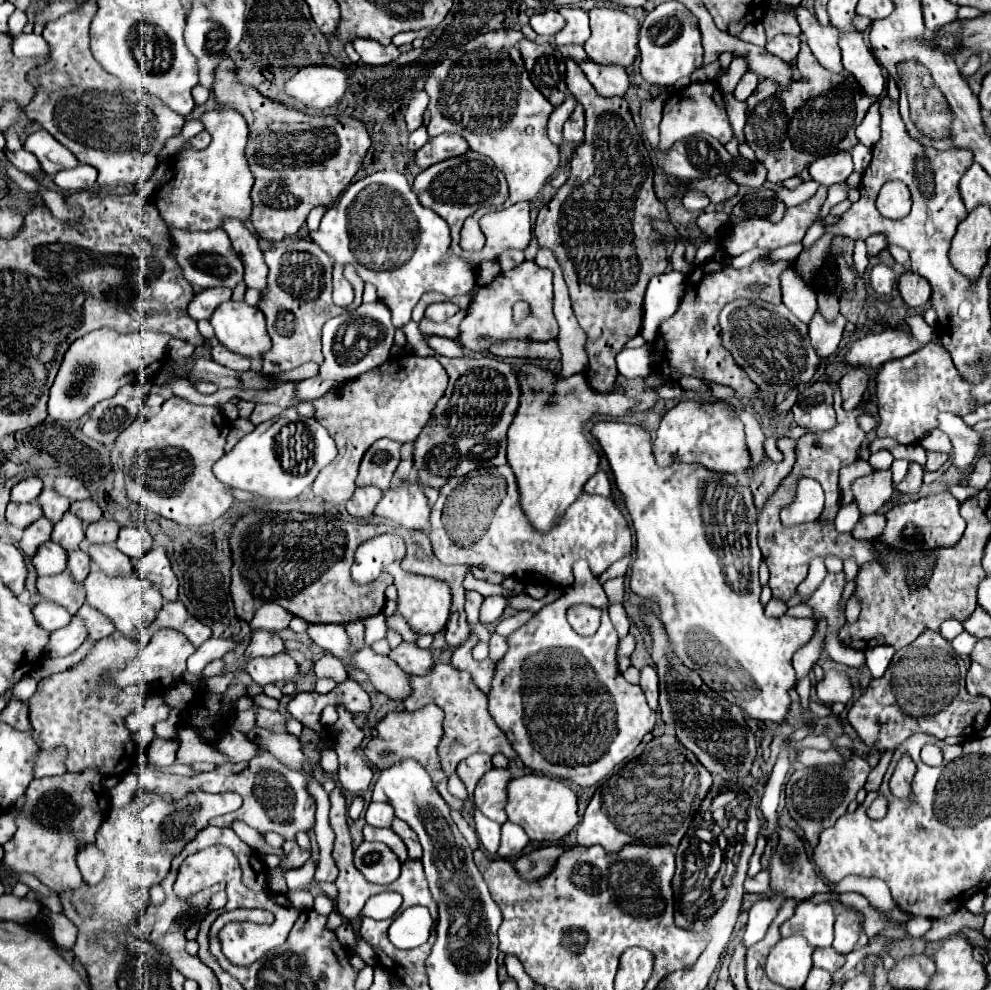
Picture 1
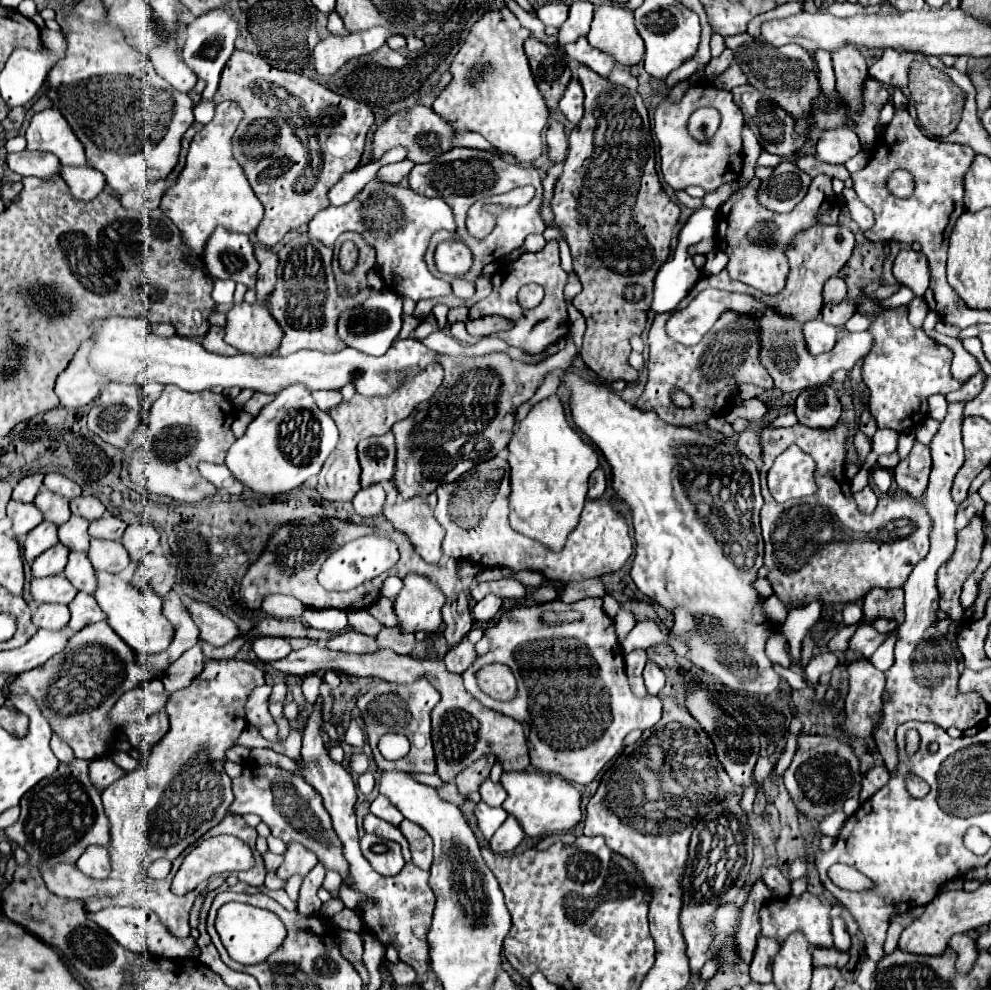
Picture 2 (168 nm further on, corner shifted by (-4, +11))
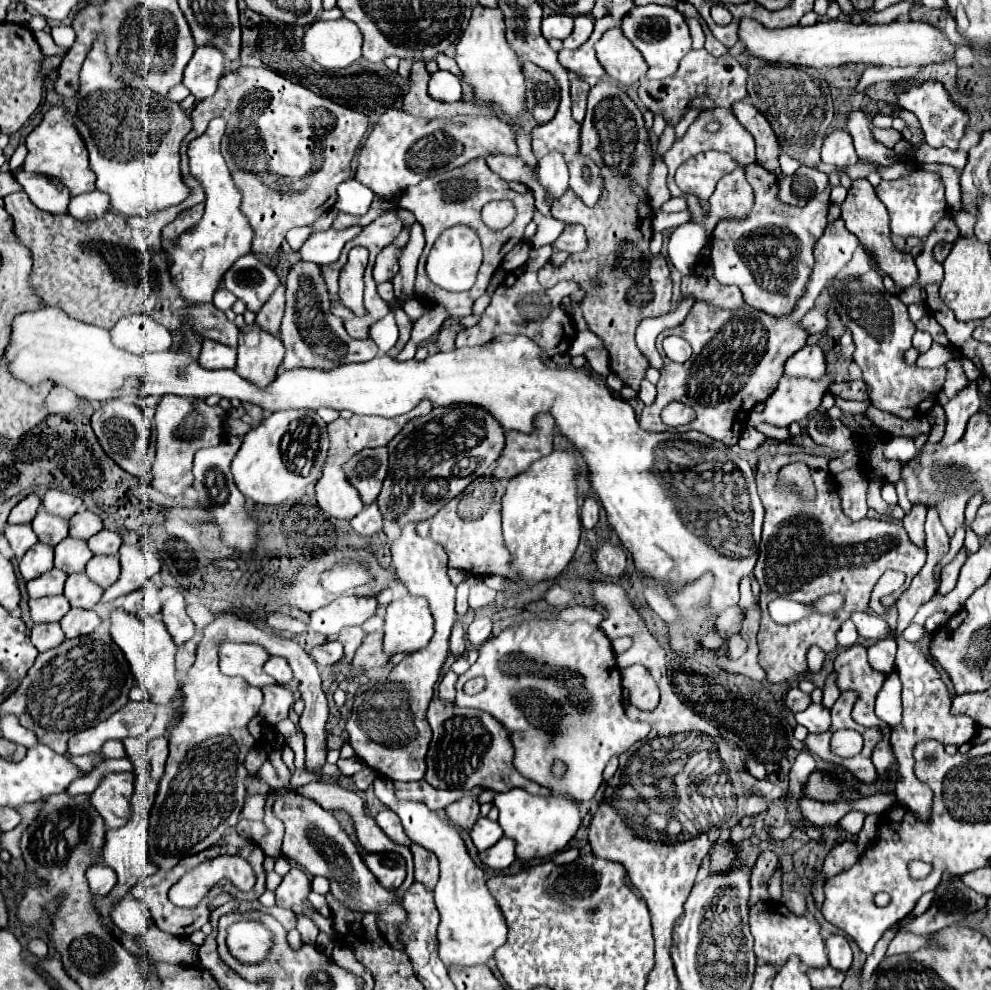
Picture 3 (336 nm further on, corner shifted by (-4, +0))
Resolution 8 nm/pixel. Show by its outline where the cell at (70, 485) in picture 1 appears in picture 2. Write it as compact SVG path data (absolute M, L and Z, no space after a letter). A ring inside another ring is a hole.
M48 473L48 475L44 477L44 485L46 485L50 491L54 491L54 493L58 493L58 495L62 495L62 497L68 497L68 499L74 499L74 497L78 497L78 495L82 493L80 485L74 483L70 477L62 475L62 473Z

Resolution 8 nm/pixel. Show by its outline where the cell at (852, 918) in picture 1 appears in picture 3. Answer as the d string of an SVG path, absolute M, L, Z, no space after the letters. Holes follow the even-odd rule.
M830 936L826 940L826 950L828 950L828 958L830 958L830 966L840 970L840 972L846 972L852 964L852 950L850 950L850 944L844 936Z

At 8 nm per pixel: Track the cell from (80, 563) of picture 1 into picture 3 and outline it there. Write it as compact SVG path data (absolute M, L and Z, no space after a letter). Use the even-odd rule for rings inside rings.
M84 572L68 576L64 584L64 596L68 598L72 608L94 608L102 594L104 590L98 584L92 584L92 580L88 580Z

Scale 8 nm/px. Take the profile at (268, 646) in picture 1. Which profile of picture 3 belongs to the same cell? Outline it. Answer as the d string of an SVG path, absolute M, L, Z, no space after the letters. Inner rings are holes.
M272 656L268 660L268 664L264 666L264 670L278 682L278 684L288 684L292 680L292 670L288 666L288 662L284 658L278 658L278 656Z

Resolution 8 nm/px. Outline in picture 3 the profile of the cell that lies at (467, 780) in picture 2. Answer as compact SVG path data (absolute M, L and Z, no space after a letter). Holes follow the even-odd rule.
M462 798L462 800L456 800L450 806L446 806L444 812L446 812L446 818L450 824L470 832L478 820L478 812L480 812L478 808L480 808L478 798Z

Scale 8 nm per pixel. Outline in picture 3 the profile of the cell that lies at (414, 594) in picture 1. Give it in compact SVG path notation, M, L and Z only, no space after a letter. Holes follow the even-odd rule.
M404 596L386 606L382 644L388 656L422 650L430 642L432 634L434 620L424 598Z

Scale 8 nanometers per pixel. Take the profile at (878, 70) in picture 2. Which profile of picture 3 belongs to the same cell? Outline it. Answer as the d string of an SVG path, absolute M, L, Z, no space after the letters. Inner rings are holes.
M924 82L920 86L910 86L908 90L898 94L898 106L904 110L910 110L918 116L922 130L924 130L924 140L926 144L940 148L940 146L948 146L952 150L958 148L960 138L964 136L964 128L968 124L968 114L964 110L960 110L948 96L948 92L944 90L944 86L940 82Z

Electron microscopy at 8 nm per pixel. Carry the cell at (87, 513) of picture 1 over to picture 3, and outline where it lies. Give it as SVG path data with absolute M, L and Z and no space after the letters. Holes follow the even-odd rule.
M80 510L68 520L68 524L70 524L70 536L80 538L80 540L88 540L90 536L102 530L100 516L92 514L90 510Z

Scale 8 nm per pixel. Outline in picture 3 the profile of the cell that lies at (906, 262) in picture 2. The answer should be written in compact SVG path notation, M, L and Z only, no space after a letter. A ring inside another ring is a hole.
M854 180L846 200L842 202L842 218L846 222L846 228L862 242L862 246L868 250L868 254L872 256L872 262L876 264L878 270L886 272L902 290L906 290L908 286L912 286L918 278L918 270L914 264L914 258L910 254L900 252L890 238L890 226L888 226L888 212L884 208L884 204L878 200L874 186L868 180Z

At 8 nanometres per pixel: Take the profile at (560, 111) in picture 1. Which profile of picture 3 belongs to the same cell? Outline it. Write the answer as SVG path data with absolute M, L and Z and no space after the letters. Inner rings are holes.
M558 152L544 156L538 162L538 182L546 192L546 202L554 202L568 190L568 166Z

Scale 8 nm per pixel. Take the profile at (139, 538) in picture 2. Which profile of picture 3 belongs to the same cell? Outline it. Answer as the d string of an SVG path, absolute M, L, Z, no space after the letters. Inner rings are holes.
M120 546L120 568L120 578L110 588L106 588L100 602L110 602L118 596L144 588L146 582L160 572L160 560L150 550L136 546Z

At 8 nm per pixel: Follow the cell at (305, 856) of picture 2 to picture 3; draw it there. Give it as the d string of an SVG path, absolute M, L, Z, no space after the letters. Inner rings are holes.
M292 866L292 870L284 876L282 884L276 888L276 904L282 908L290 908L296 914L310 916L316 924L332 924L330 918L314 914L304 906L308 894L310 894L310 878L306 876L304 870Z

